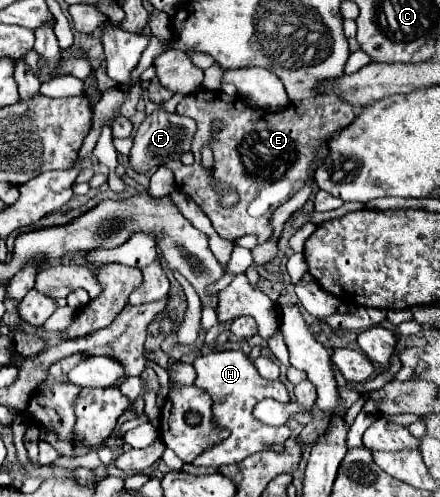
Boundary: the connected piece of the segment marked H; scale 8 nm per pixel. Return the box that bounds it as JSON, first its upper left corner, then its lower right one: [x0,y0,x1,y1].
[193,350,291,466]

